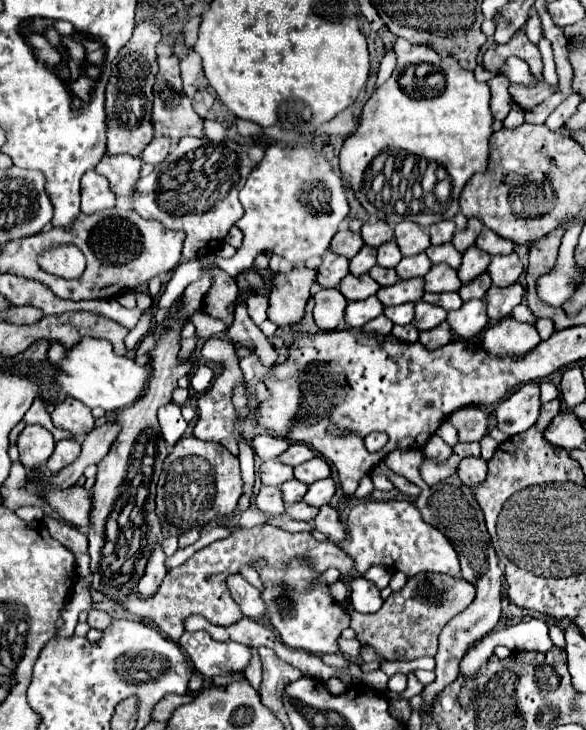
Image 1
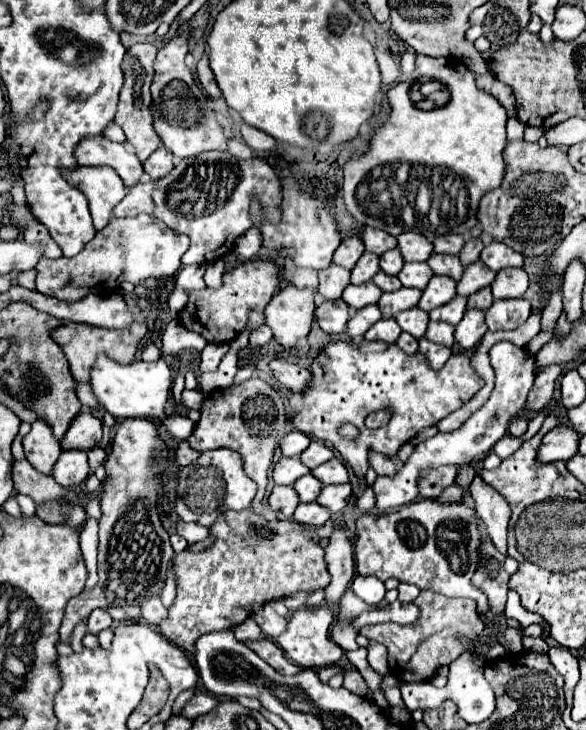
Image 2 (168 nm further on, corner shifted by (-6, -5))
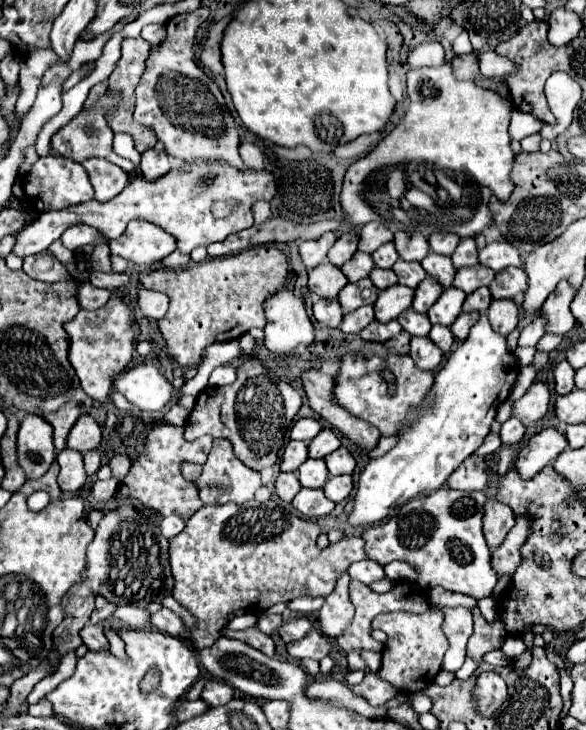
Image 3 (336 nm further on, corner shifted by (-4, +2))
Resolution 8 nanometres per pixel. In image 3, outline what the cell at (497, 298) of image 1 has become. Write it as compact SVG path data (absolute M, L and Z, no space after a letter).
M493 300L487 308L487 316L493 330L507 336L519 322L519 306L513 300Z

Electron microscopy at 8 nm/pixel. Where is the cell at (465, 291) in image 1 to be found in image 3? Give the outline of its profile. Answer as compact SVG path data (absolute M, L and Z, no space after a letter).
M479 288L475 290L473 294L469 294L465 298L465 304L463 304L463 310L465 312L471 312L471 310L479 310L479 312L485 312L491 304L491 292L487 288Z

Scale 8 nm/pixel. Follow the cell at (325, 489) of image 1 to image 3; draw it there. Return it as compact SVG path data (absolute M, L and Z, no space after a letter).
M331 476L323 488L325 496L333 502L341 502L345 500L353 490L353 482L351 476Z

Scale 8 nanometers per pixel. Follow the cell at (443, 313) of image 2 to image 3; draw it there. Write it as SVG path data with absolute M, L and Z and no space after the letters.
M453 286L447 288L447 290L443 290L443 294L439 296L439 300L427 312L431 324L451 326L457 320L457 316L461 314L463 300L465 300L465 292L453 288Z

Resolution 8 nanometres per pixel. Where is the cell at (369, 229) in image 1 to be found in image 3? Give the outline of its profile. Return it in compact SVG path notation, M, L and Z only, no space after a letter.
M369 222L359 232L359 250L371 254L379 246L383 246L385 242L391 242L391 240L393 240L391 230L387 230L381 222Z

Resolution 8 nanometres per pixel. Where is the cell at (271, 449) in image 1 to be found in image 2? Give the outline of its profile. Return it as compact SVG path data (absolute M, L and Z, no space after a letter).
M293 431L293 433L287 433L283 437L279 449L281 449L283 457L297 457L309 447L309 443L311 443L311 439L307 435L303 435L299 431Z

